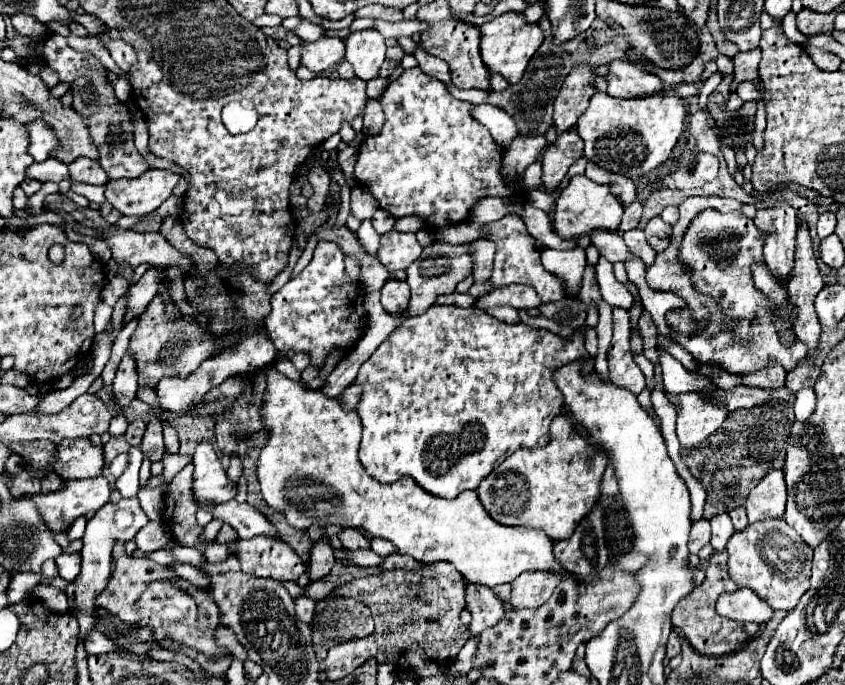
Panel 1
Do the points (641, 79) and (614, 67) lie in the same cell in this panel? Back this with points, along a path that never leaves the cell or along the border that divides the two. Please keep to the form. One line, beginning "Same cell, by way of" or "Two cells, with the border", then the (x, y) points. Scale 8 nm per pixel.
Same cell, by way of (636, 77)

